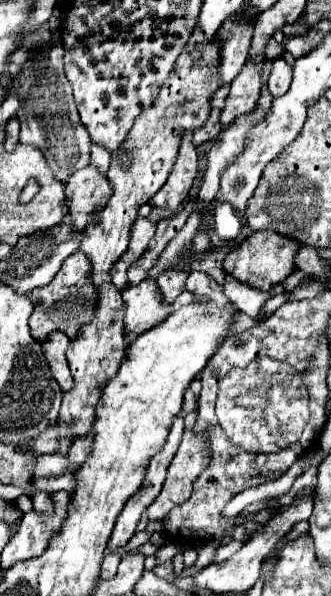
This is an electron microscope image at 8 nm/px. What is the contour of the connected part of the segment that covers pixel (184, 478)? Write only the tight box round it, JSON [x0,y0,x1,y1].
[146,412,210,522]

